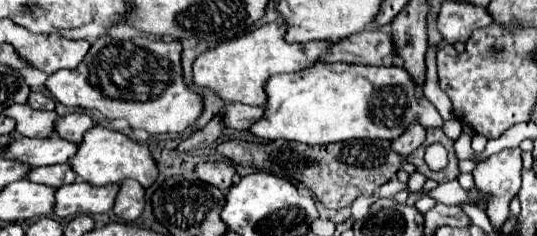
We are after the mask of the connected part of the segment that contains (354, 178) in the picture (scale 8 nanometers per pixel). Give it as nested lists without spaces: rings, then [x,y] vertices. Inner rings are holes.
[[[230,139],[216,147],[218,155],[226,157],[234,165],[252,167],[288,175],[290,179],[304,183],[320,203],[328,209],[340,209],[350,205],[358,195],[372,195],[380,185],[396,177],[400,169],[402,157],[392,151],[390,141],[376,141],[376,139],[358,139],[358,141],[342,141],[330,145],[302,145],[296,141],[268,141],[268,143],[254,143],[242,139]],[[258,151],[258,155],[256,155]]]

